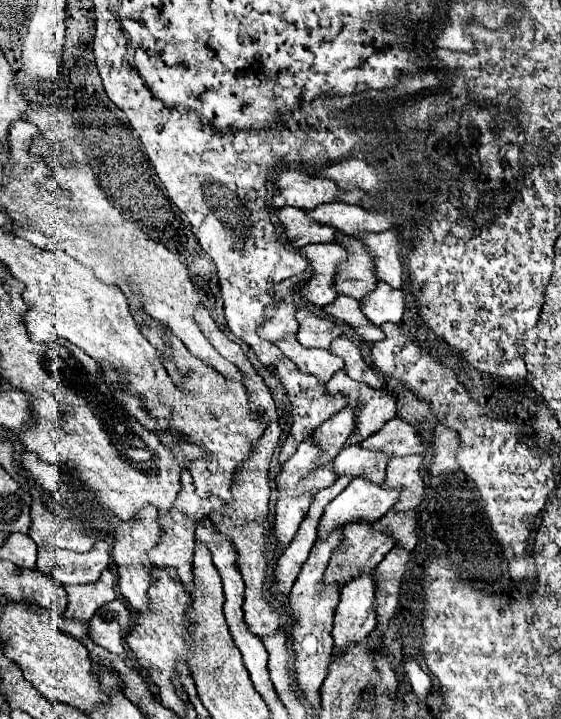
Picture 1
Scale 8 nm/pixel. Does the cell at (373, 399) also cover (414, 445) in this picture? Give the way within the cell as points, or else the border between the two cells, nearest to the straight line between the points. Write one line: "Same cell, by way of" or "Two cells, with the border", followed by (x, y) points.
Two cells, with the border (362, 443), (363, 440), (378, 432), (389, 420), (397, 417)

